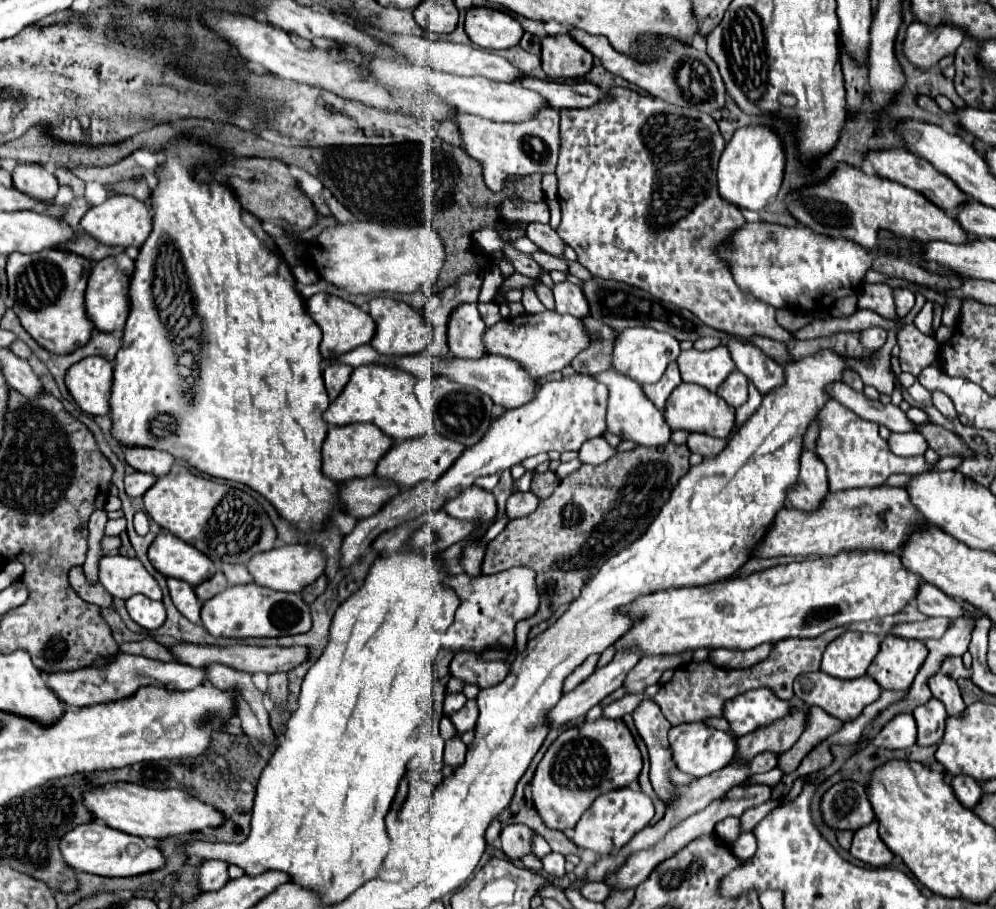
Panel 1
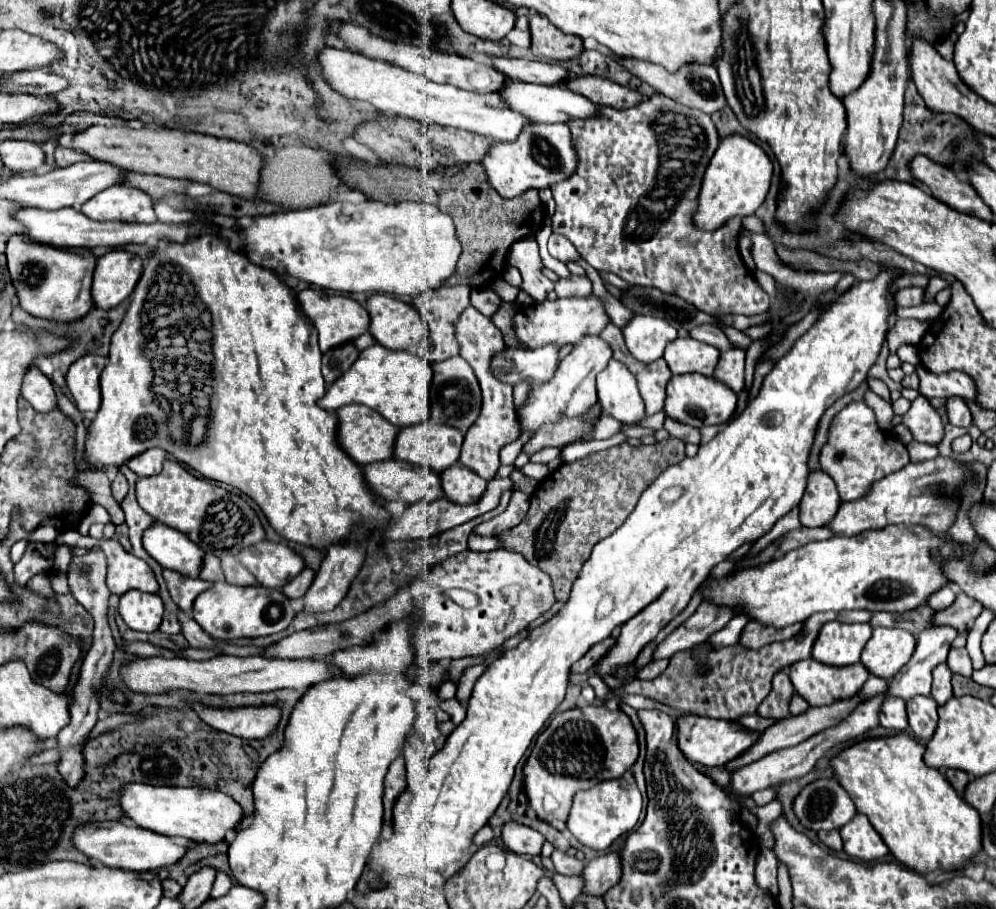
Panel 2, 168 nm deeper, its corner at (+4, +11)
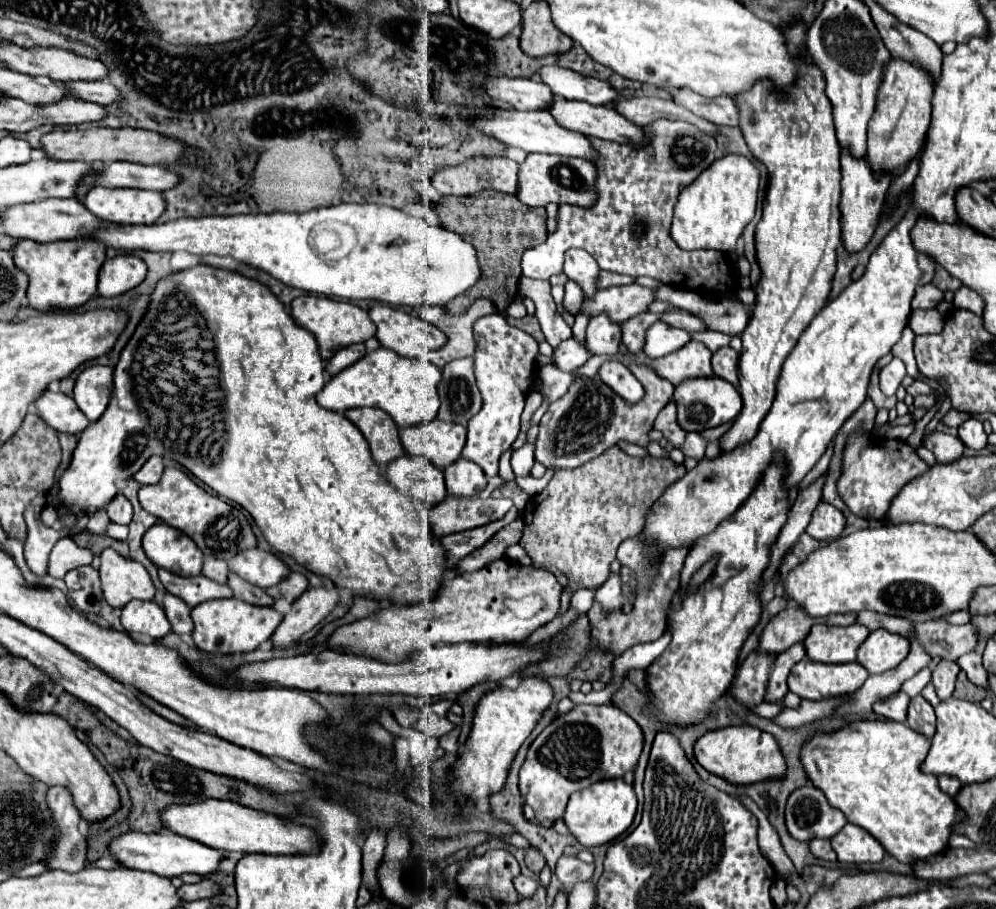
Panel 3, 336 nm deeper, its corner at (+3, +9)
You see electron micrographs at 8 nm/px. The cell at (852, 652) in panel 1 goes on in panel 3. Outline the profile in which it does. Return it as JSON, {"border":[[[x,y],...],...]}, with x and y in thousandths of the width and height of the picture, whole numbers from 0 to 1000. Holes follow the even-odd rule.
{"border":[[[858,685],[852,690],[818,688],[806,710],[810,723],[822,729],[854,729],[860,723],[860,712],[870,703],[872,692]]]}

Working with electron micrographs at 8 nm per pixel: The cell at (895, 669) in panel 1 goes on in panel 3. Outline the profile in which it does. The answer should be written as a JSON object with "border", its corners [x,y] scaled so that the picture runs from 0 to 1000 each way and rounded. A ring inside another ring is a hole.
{"border":[[[881,692],[872,696],[872,703],[862,712],[860,727],[872,740],[889,740],[901,734],[913,718],[913,705],[905,699],[893,696],[889,692]]]}

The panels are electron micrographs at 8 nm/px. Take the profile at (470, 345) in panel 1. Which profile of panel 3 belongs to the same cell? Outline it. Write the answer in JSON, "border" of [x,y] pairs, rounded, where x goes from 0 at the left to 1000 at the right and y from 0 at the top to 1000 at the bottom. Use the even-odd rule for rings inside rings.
{"border":[[[497,344],[483,349],[477,355],[477,375],[477,415],[485,435],[485,448],[471,463],[465,503],[479,509],[489,525],[497,525],[501,516],[501,503],[513,492],[521,476],[521,459],[541,410],[541,404],[537,399],[541,386],[539,375],[531,366],[511,358],[507,349]]]}

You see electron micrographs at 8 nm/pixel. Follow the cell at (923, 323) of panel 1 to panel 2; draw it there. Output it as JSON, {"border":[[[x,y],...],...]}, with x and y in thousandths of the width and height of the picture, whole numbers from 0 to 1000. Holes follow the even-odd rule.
{"border":[[[938,303],[938,305],[934,305],[934,311],[932,311],[932,316],[930,316],[930,333],[936,333],[938,331],[938,327],[940,327],[940,322],[944,320],[944,318],[948,318],[948,316],[954,316],[954,311],[950,309],[950,307],[946,307],[944,303]]]}

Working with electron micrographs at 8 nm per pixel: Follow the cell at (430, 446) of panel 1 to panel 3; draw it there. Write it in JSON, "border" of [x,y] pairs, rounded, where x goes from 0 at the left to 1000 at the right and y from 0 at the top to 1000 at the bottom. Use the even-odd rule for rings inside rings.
{"border":[[[435,461],[431,465],[405,470],[403,487],[411,501],[425,501],[437,514],[445,516],[463,503],[469,472],[461,465]]]}

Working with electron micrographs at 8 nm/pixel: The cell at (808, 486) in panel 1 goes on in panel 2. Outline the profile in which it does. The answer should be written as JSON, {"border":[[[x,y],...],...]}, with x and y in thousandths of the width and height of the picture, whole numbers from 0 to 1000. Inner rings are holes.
{"border":[[[813,516],[809,542],[803,551],[803,575],[807,580],[825,580],[839,567],[841,556],[843,547],[835,525],[823,516]]]}

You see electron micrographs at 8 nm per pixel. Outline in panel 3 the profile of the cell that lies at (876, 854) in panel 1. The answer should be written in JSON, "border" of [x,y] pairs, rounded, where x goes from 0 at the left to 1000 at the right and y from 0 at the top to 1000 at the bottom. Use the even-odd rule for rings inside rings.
{"border":[[[850,905],[836,923],[836,936],[840,938],[842,949],[850,952],[866,952],[866,949],[883,949],[889,941],[889,934],[883,925],[879,925],[864,910]]]}

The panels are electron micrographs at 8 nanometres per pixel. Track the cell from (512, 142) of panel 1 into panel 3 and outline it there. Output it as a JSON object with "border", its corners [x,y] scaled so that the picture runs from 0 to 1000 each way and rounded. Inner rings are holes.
{"border":[[[533,168],[521,182],[521,210],[519,219],[531,228],[547,228],[549,223],[573,223],[579,228],[597,226],[597,182],[579,175],[579,173],[561,173],[561,171],[545,171]]]}

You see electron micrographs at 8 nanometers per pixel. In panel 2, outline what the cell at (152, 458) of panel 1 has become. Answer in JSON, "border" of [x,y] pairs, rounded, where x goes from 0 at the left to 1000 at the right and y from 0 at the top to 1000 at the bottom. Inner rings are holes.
{"border":[[[149,494],[147,498],[141,498],[139,503],[133,503],[131,509],[127,509],[139,525],[151,525],[163,518],[163,509],[167,505],[167,496],[165,494]]]}

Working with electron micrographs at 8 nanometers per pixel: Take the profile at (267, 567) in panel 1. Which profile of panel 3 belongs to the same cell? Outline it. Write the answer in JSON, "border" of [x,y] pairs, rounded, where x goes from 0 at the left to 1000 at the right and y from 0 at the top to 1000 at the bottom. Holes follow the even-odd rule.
{"border":[[[258,602],[238,608],[228,622],[232,630],[238,630],[242,637],[262,648],[282,641],[292,630],[290,624],[278,611],[262,606]]]}

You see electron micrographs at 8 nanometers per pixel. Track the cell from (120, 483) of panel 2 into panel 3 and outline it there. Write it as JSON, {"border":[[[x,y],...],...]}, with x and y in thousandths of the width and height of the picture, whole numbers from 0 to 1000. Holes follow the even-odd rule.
{"border":[[[117,545],[107,556],[107,567],[117,578],[130,578],[132,575],[132,567],[134,567],[134,558],[132,558],[132,553],[123,545]]]}

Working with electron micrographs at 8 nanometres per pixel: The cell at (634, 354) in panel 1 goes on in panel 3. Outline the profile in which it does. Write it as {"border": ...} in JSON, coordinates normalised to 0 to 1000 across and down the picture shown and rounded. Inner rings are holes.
{"border":[[[660,353],[652,360],[650,371],[648,371],[648,388],[652,393],[666,393],[672,391],[674,386],[684,384],[694,375],[694,366],[686,362],[678,362],[666,353]]]}

